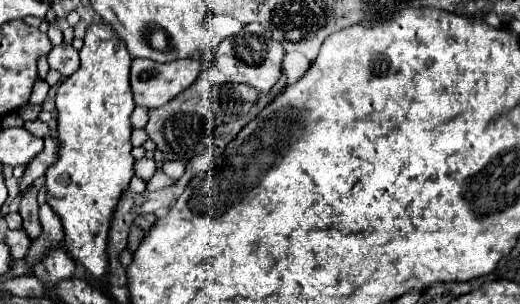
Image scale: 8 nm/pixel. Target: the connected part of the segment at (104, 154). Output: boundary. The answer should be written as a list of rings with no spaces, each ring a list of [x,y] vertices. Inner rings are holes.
[[[92,23],[86,29],[80,61],[80,69],[58,85],[60,157],[46,171],[46,187],[48,205],[60,215],[64,225],[64,247],[72,259],[86,267],[86,279],[96,287],[104,287],[100,277],[104,277],[108,267],[106,239],[112,211],[134,177],[134,159],[130,155],[130,113],[134,111],[130,91],[132,57],[108,23]]]

